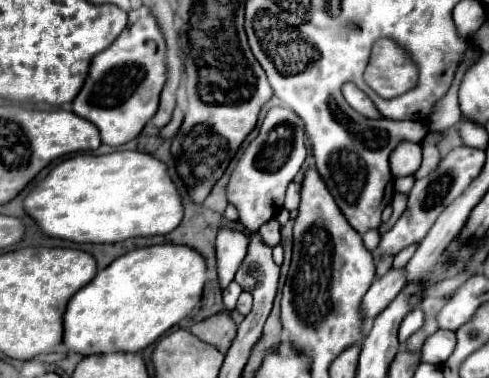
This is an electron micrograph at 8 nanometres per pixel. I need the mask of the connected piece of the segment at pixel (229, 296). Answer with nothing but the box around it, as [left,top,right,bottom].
[224,281,242,311]

